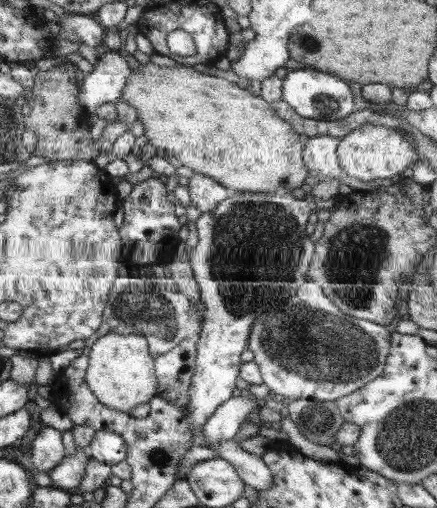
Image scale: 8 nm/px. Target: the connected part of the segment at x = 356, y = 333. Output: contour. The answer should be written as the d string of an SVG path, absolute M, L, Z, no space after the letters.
M310 279L299 289L288 299L284 311L271 309L257 315L252 323L246 348L252 351L261 383L286 401L302 398L333 402L382 374L391 347L388 329L346 315Z

